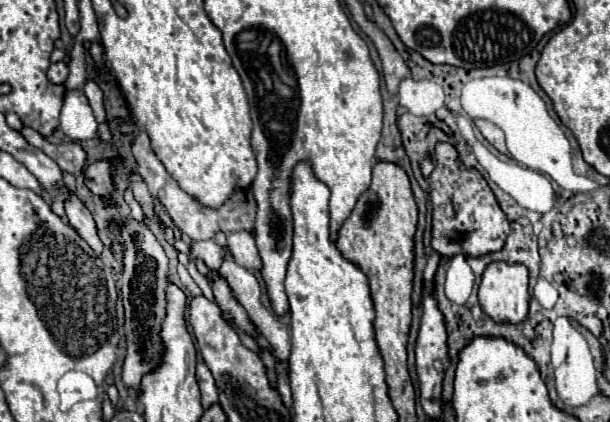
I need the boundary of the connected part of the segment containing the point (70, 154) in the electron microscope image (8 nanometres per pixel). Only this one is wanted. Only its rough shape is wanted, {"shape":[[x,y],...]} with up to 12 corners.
{"shape":[[29,127],[21,135],[63,171],[79,175],[85,151],[79,143],[52,144]]}

